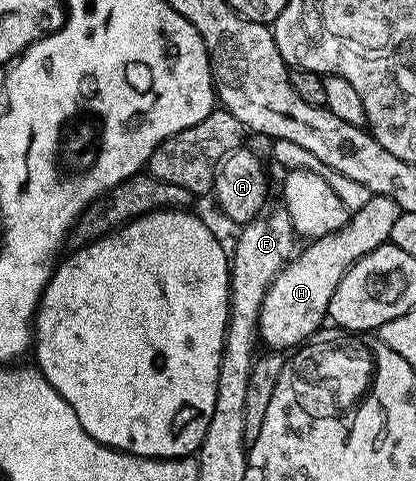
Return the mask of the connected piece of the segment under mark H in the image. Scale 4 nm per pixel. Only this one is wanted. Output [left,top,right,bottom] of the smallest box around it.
[259,194,400,352]

